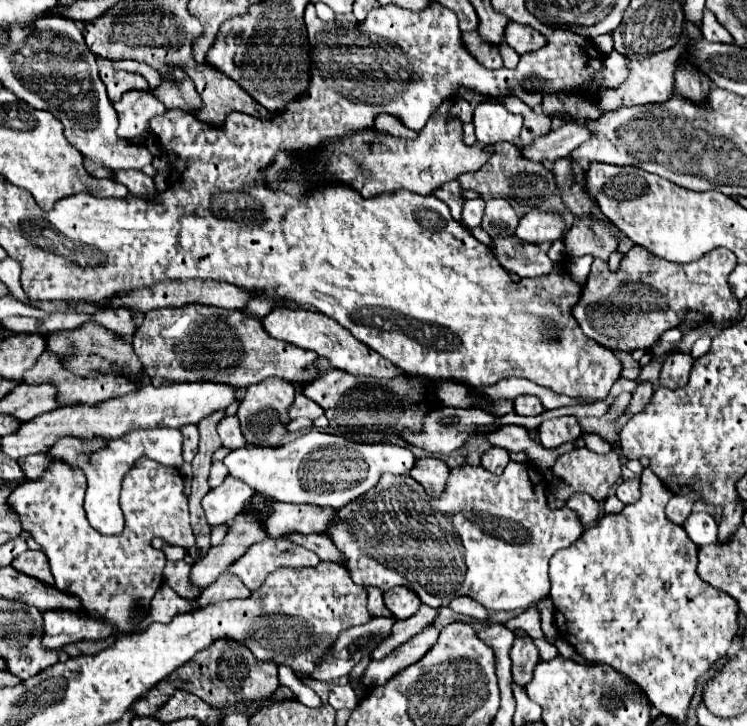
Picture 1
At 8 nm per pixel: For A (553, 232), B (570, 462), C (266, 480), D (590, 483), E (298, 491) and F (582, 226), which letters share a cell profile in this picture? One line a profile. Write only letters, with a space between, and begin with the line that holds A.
A
B D
C E
F

